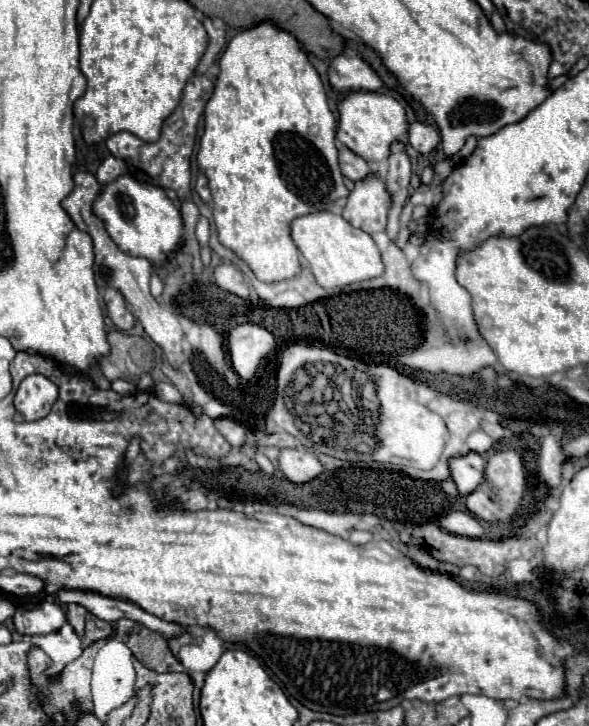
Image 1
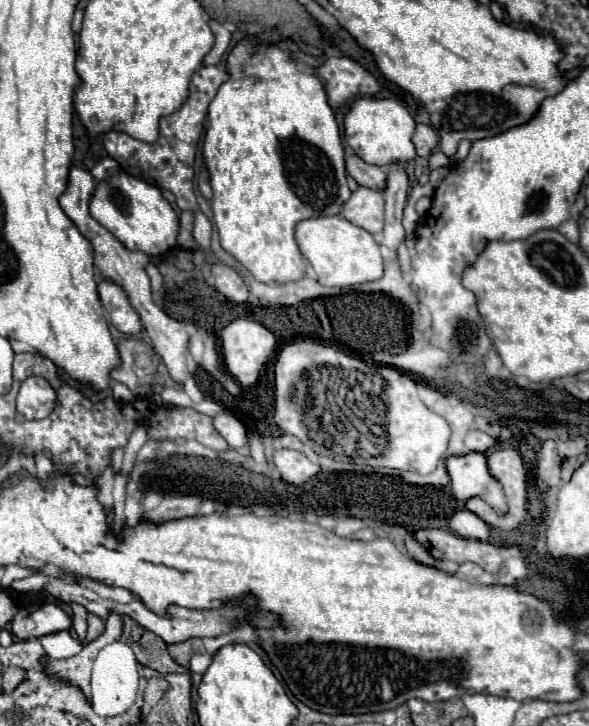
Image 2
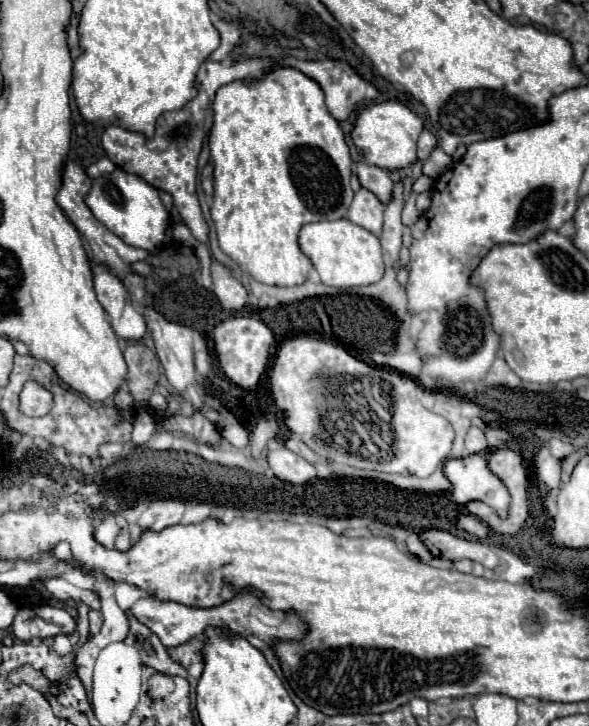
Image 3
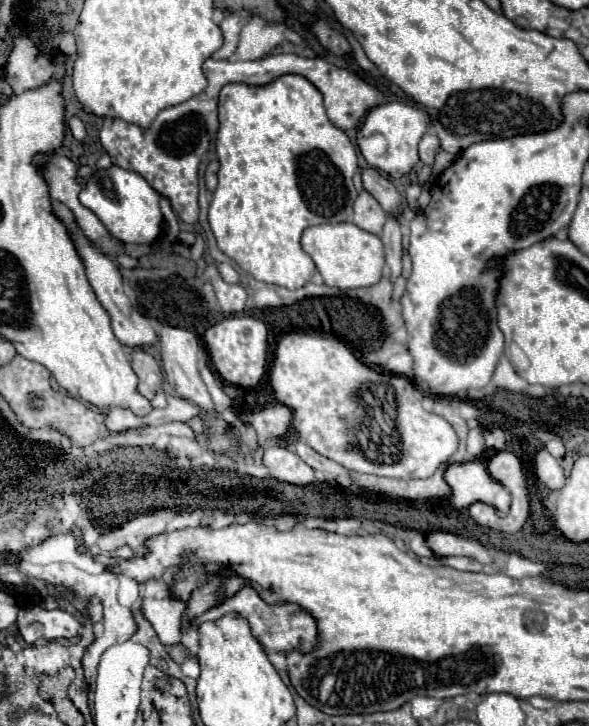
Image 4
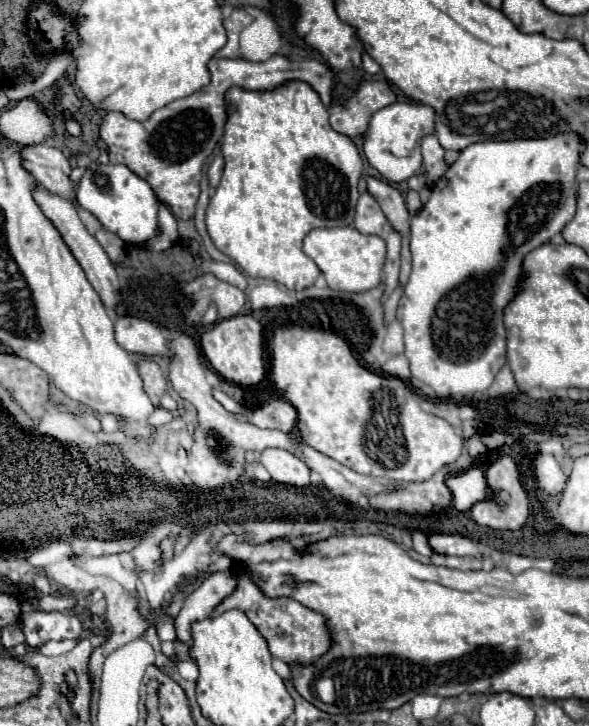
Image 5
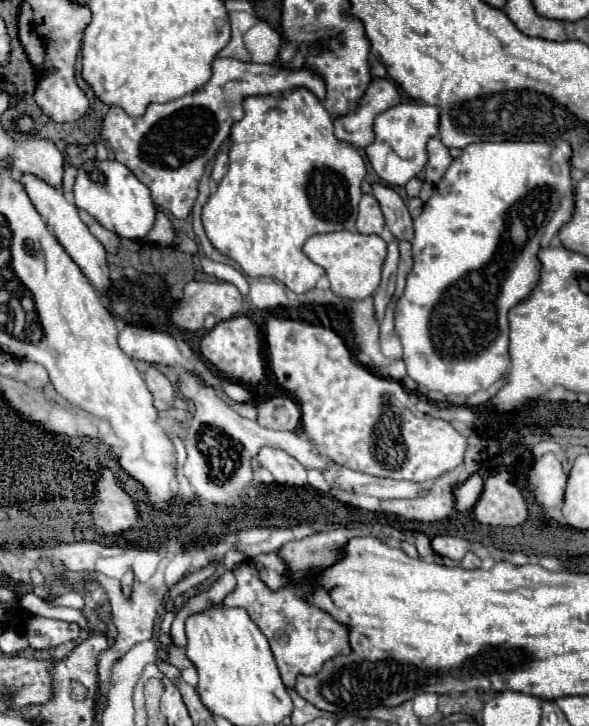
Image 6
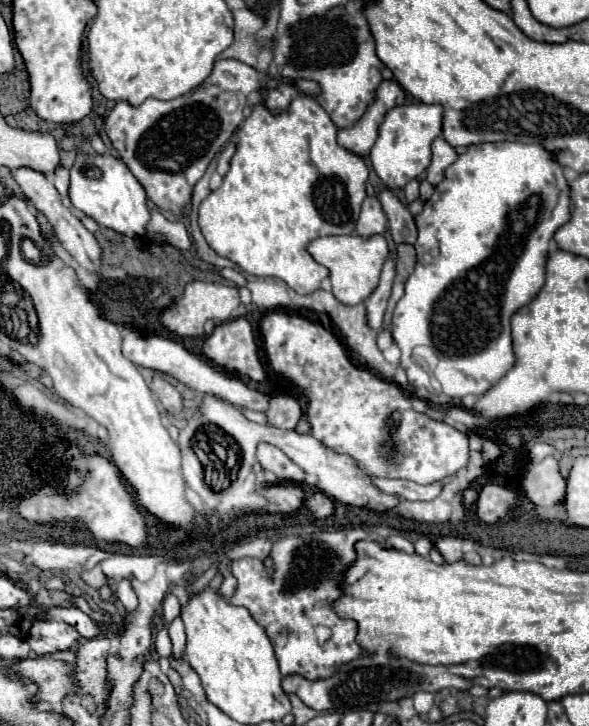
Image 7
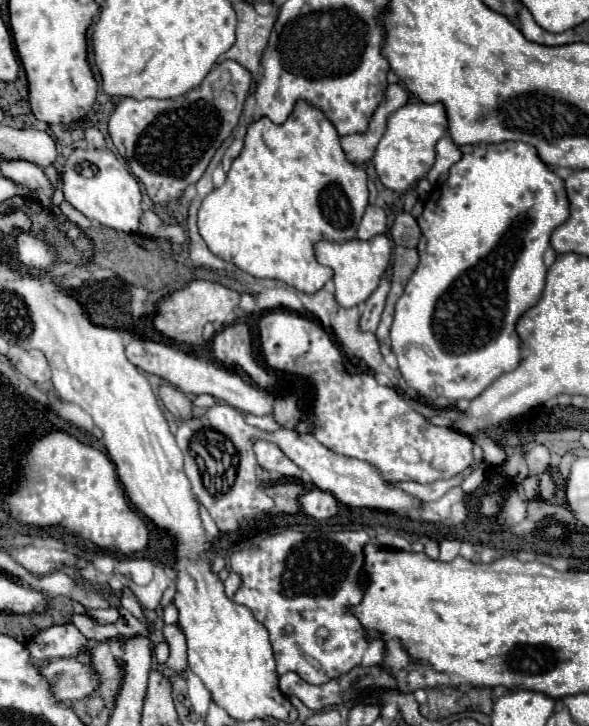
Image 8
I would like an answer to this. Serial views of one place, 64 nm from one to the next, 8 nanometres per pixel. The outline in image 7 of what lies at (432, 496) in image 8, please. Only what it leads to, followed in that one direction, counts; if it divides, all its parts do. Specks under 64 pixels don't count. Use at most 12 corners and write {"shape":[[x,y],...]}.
{"shape":[[370,478],[380,492],[404,500],[432,500],[442,484]]}

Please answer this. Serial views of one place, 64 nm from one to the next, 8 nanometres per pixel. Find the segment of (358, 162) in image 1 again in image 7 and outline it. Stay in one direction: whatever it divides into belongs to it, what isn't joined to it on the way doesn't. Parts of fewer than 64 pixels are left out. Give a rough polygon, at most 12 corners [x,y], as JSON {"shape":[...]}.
{"shape":[[388,188],[378,200],[396,244],[416,242],[410,210]]}

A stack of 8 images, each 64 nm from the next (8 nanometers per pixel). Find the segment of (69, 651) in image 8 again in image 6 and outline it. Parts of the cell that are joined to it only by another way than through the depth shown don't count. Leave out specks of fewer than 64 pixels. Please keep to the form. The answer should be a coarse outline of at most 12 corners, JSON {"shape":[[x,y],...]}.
{"shape":[[30,616],[28,644],[36,650],[80,638],[74,622]]}

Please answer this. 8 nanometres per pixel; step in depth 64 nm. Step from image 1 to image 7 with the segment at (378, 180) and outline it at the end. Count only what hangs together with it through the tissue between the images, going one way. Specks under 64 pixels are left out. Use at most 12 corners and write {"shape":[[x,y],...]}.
{"shape":[[366,198],[356,224],[360,236],[382,234],[386,216],[378,198]]}

